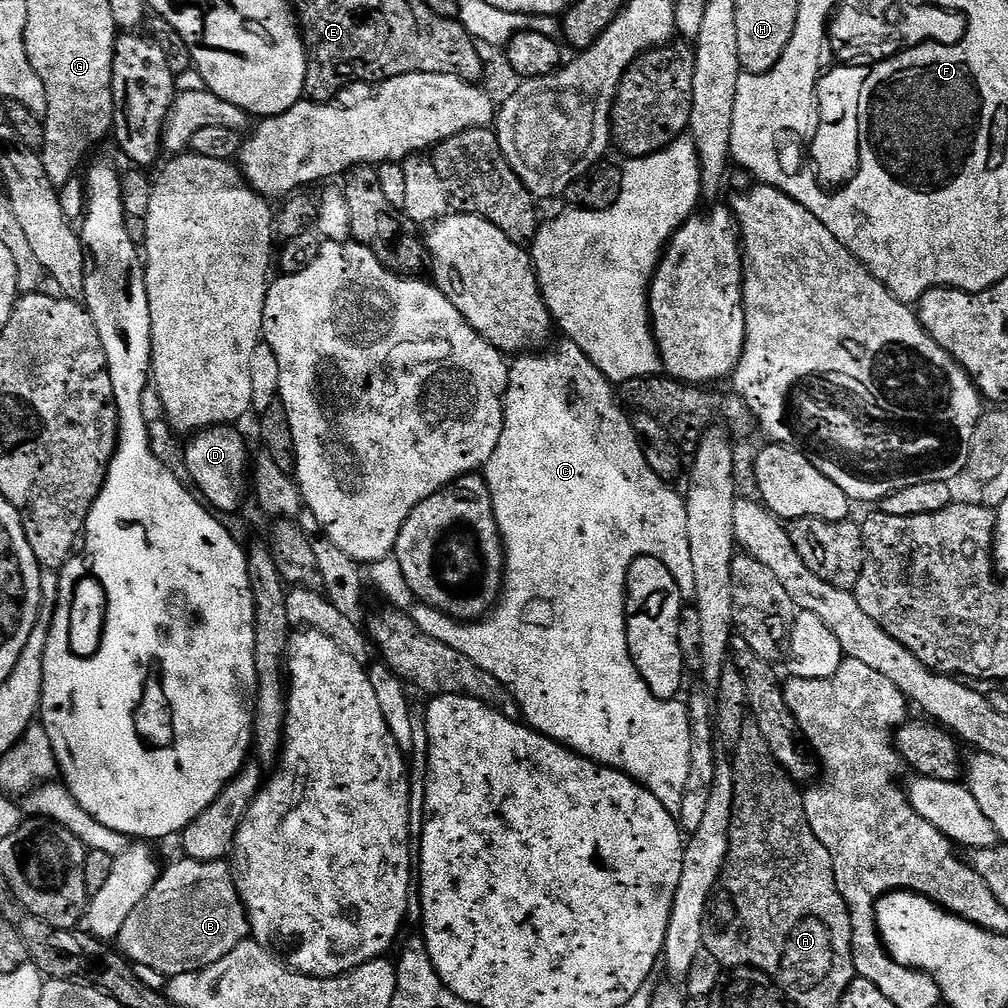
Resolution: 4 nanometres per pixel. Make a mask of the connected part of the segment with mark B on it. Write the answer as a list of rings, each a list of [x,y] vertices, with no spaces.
[[[180,858],[177,864],[165,867],[150,894],[146,894],[146,898],[142,898],[138,906],[134,906],[130,918],[126,918],[122,925],[118,937],[119,951],[127,956],[137,969],[149,968],[150,971],[164,976],[163,978],[201,972],[214,966],[214,962],[222,962],[222,958],[226,958],[226,954],[230,954],[234,946],[238,946],[250,936],[250,912],[248,916],[247,910],[244,909],[245,901],[236,888],[233,869],[229,865],[227,868],[226,865],[224,860],[198,862]]]

